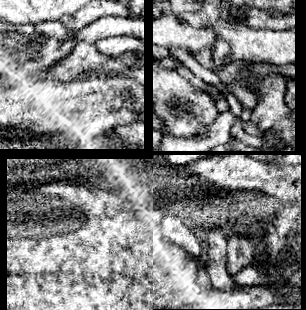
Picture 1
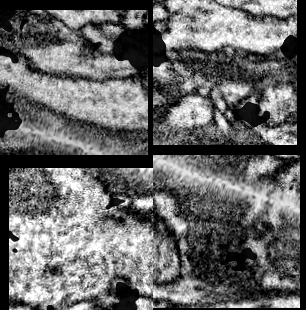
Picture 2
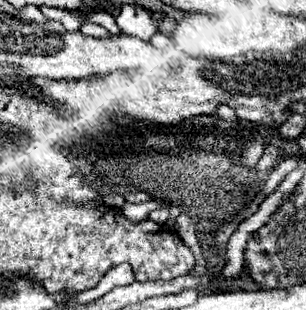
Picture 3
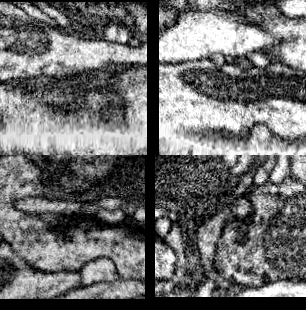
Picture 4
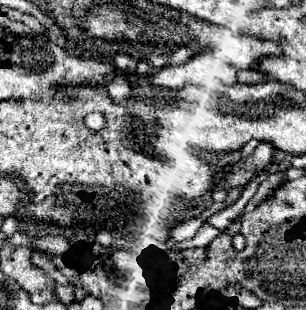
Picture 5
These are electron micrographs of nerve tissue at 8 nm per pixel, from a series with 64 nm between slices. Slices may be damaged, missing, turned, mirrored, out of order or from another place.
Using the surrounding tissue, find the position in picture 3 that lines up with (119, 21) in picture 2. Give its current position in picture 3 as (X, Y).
(118, 15)

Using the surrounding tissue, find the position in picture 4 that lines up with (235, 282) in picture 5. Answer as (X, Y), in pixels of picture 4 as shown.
(241, 262)

